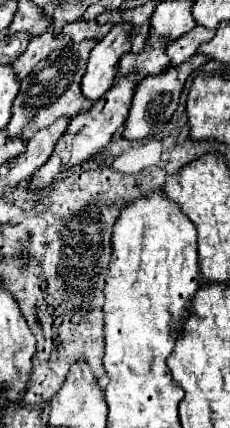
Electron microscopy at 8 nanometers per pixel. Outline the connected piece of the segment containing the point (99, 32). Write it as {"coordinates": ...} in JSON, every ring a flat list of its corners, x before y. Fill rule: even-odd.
{"coordinates":[[79,20,79,22,71,22,63,28,65,34,71,36,73,42,81,42,81,40,89,40,89,38,103,38,109,30,113,28,113,24,97,24,97,20]]}

